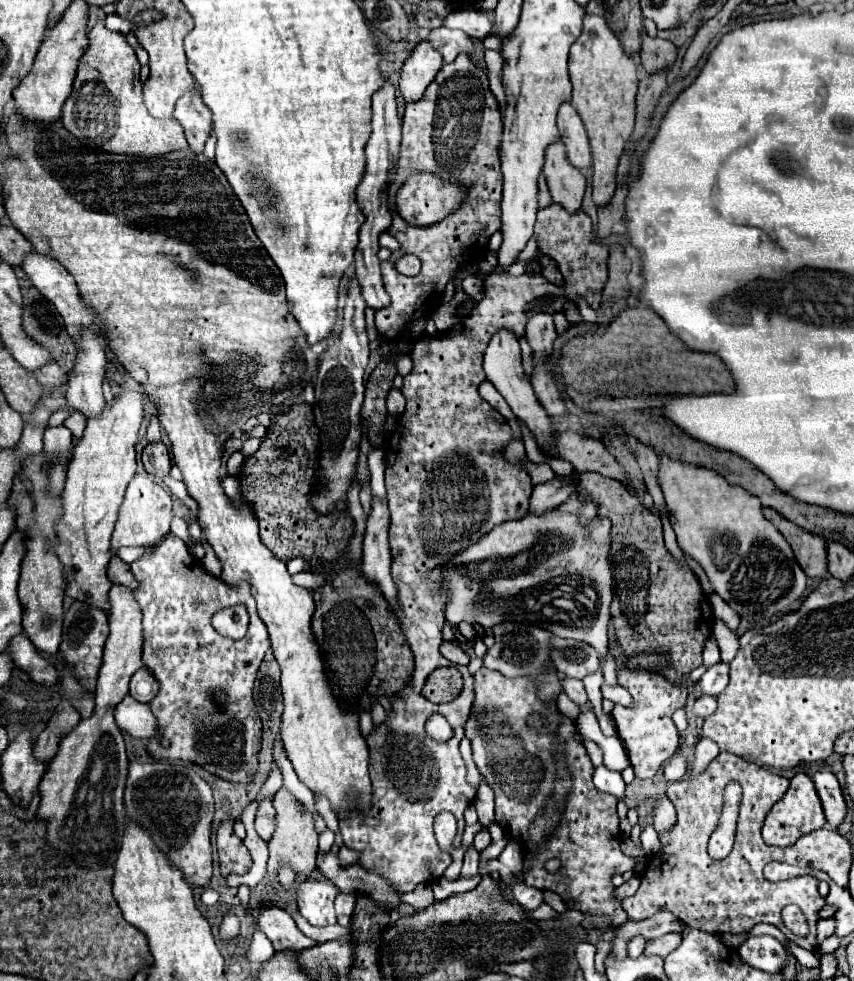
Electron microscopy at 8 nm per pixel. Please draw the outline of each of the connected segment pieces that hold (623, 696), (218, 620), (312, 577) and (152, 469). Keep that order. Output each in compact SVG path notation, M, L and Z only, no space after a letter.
M602 682L602 698L606 698L606 700L612 700L614 704L622 704L622 706L630 706L632 704L632 698L630 698L630 694L628 694L628 690L624 690L622 686L618 686L618 684L606 684L606 682Z
M234 606L220 610L212 618L212 626L218 634L228 638L242 638L248 630L248 612L244 606Z
M300 572L300 574L294 574L292 576L296 584L304 586L304 588L314 588L314 586L320 586L324 582L324 576L322 574L310 574L310 572Z
M162 442L158 444L148 444L144 448L144 454L142 454L142 464L146 468L148 474L156 476L156 478L166 478L170 474L170 456L168 456L168 450Z

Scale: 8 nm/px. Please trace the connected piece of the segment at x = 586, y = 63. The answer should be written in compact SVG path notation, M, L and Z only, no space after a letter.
M584 16L584 28L570 50L570 82L574 86L572 106L580 114L592 148L592 200L606 206L616 190L616 170L624 146L634 130L634 98L638 86L636 62L624 54L618 36L608 28L602 16Z

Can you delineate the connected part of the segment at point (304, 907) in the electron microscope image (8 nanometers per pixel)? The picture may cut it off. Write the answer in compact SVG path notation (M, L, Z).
M314 878L302 880L296 888L296 902L300 914L312 926L336 924L334 894L338 894L338 888L334 884L314 880Z

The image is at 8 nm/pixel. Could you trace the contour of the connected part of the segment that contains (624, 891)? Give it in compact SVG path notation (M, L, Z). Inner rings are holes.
M632 876L628 882L624 882L620 888L616 888L618 900L622 900L622 898L626 898L626 896L632 896L632 894L638 890L638 884L640 884L640 878L638 878L638 876Z

